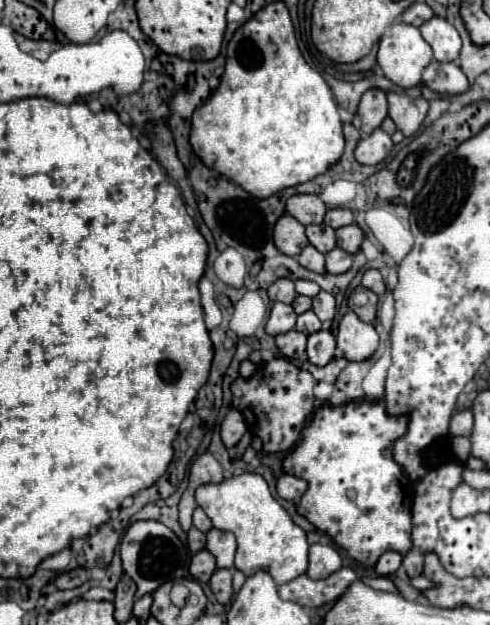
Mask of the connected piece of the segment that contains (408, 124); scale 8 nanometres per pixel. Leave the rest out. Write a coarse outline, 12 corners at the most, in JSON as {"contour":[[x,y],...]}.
{"contour":[[390,91],[388,117],[406,137],[426,117],[428,101]]}

